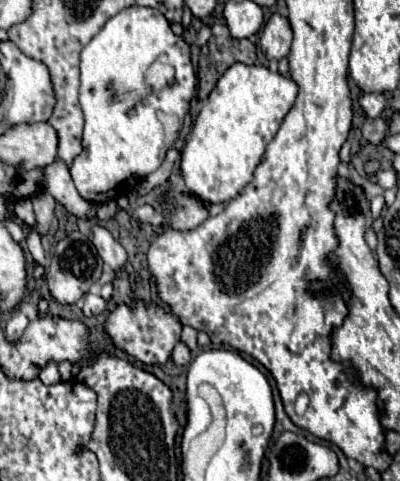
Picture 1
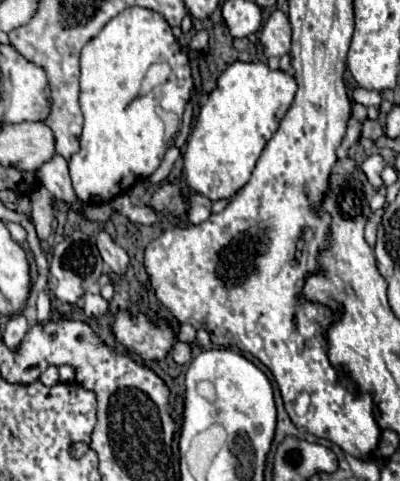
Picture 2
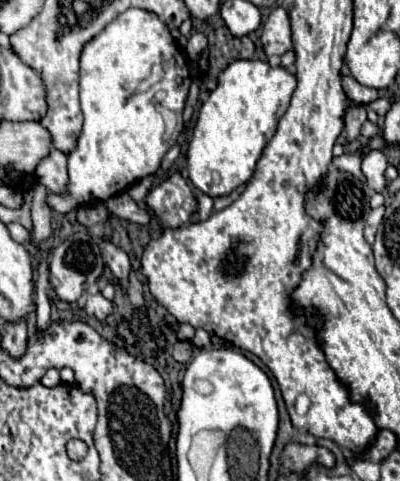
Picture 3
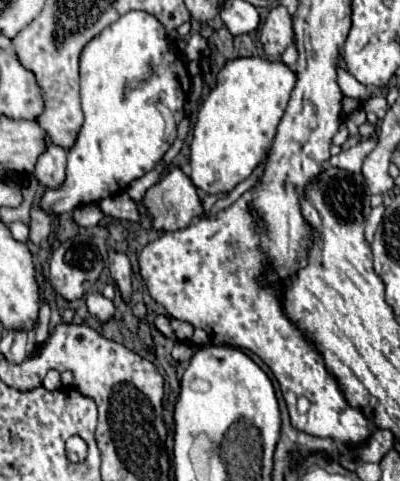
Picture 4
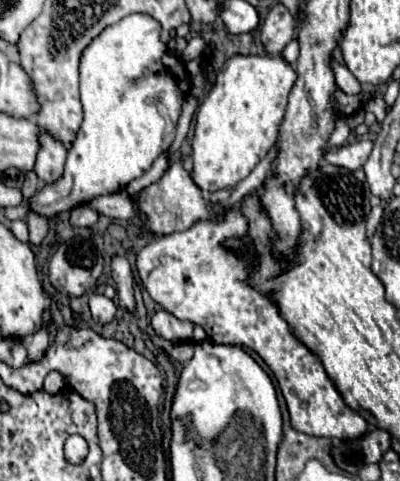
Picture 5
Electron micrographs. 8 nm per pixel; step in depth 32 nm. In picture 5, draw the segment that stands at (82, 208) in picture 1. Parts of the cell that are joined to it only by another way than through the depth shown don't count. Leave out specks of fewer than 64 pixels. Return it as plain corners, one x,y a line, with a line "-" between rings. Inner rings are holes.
42,132
40,144
42,144
42,150
38,152
34,172
44,184
54,184
56,180
60,180
60,172
64,172
66,148
46,132

